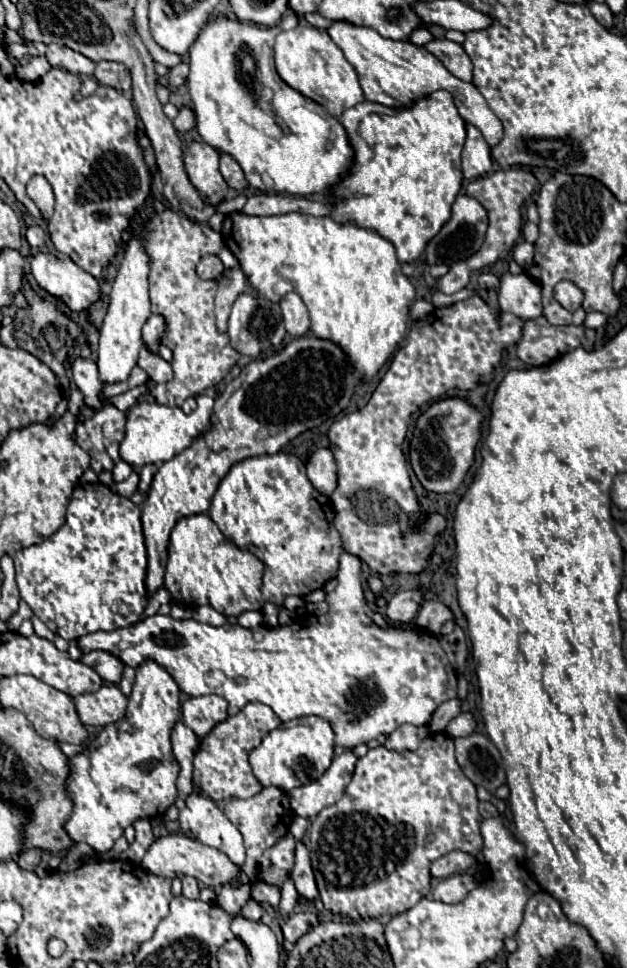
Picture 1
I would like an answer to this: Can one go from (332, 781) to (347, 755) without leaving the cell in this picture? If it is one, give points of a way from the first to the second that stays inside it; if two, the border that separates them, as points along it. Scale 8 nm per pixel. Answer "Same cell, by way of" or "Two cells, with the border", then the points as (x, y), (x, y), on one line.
Same cell, by way of (337, 768)

